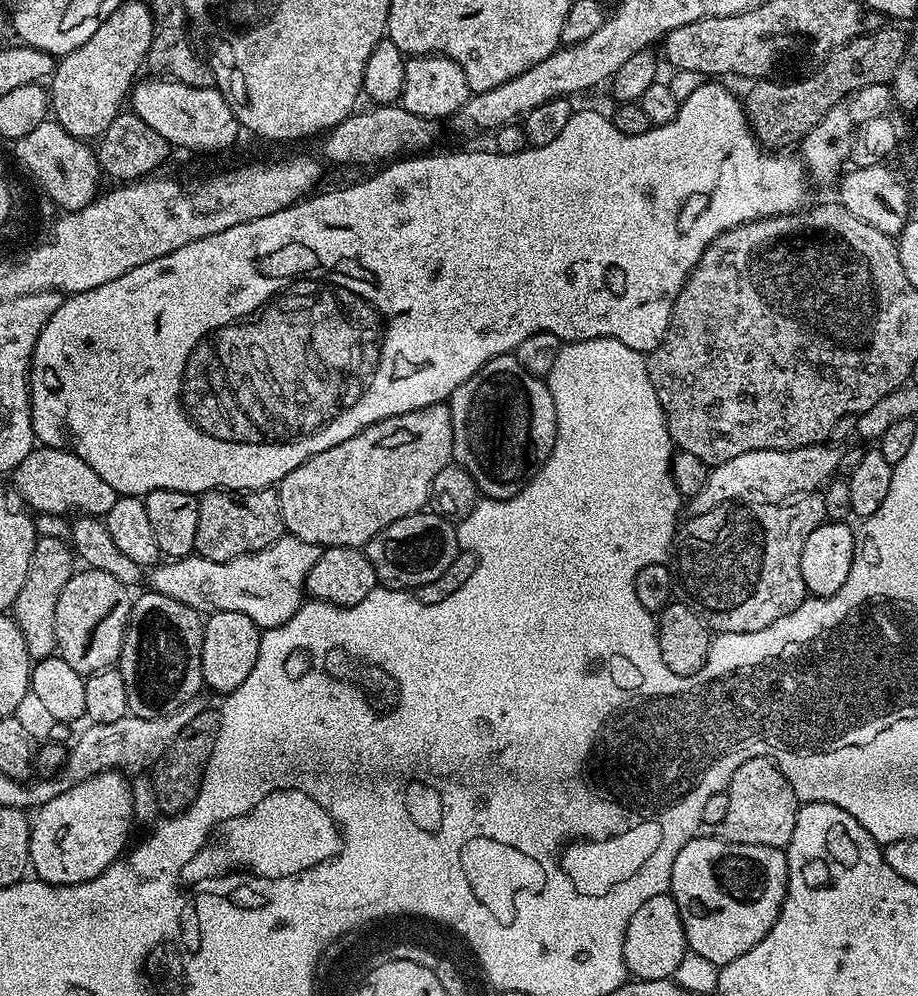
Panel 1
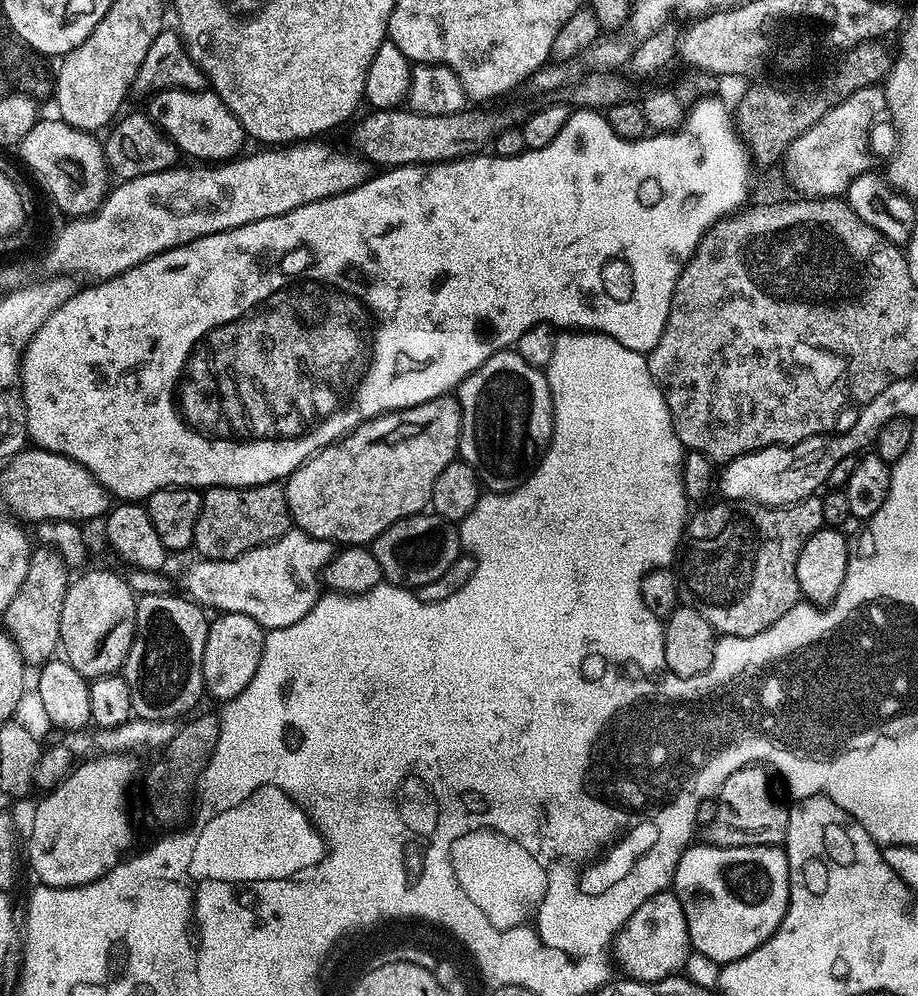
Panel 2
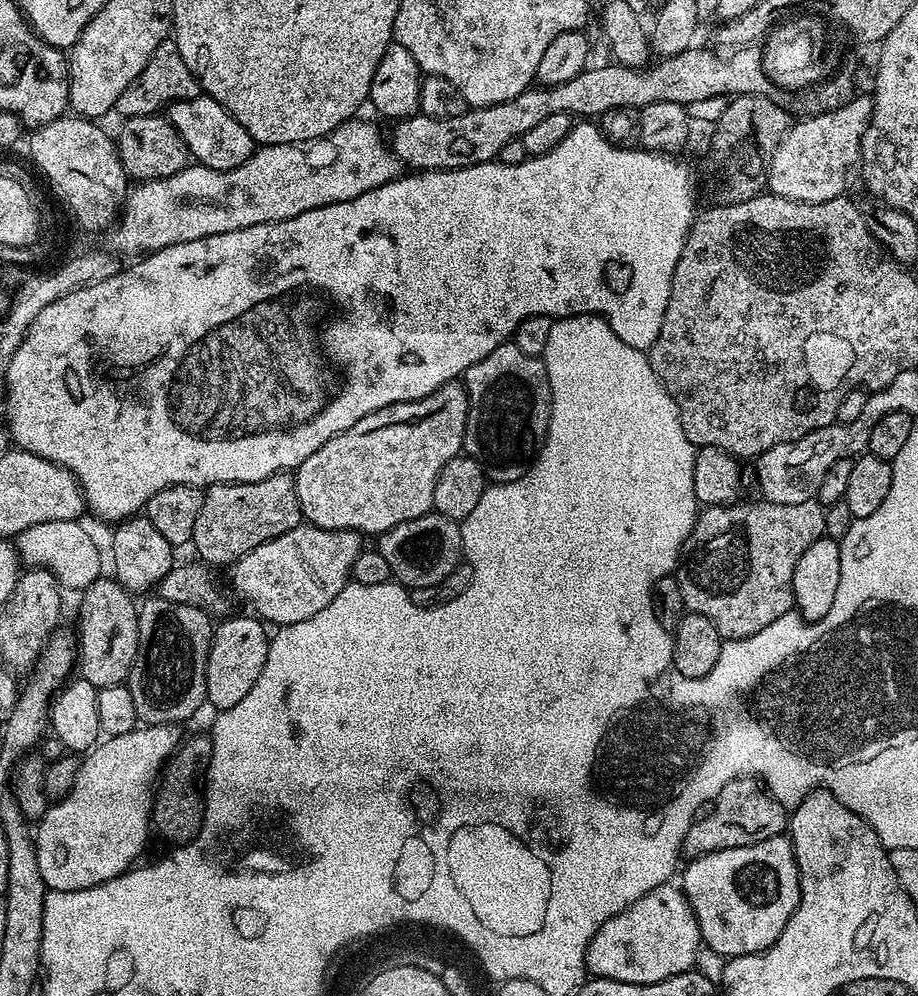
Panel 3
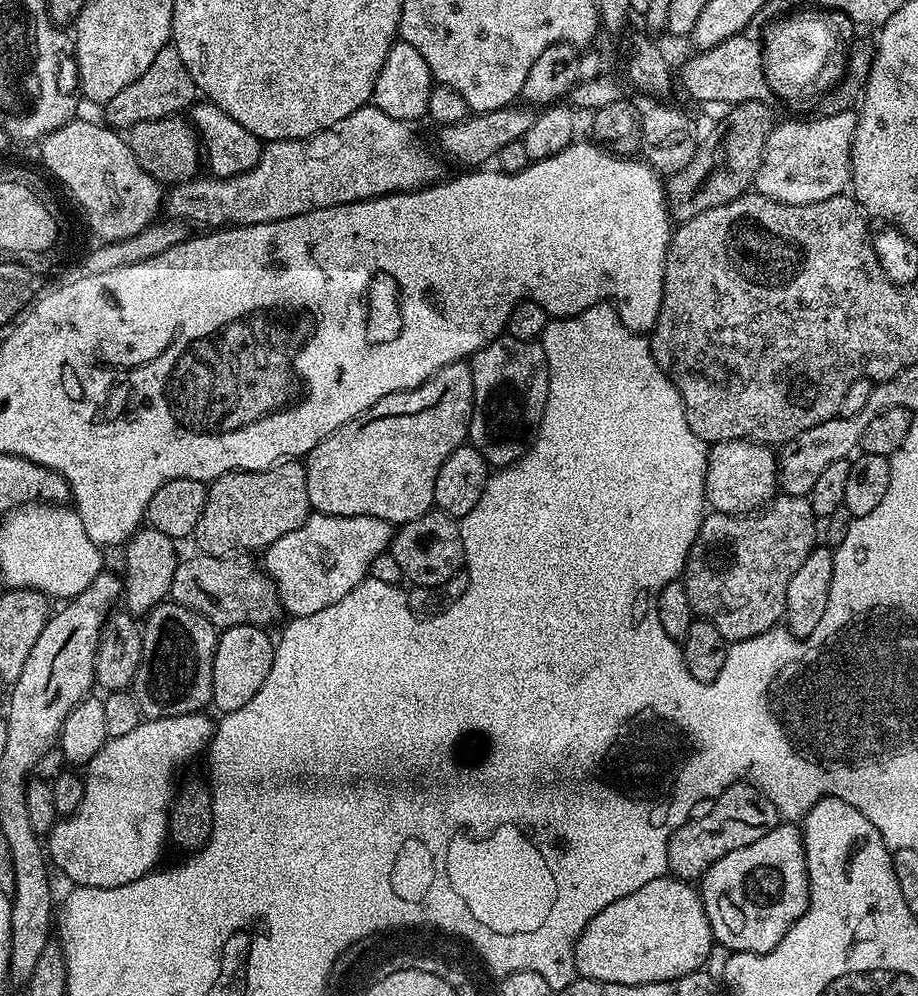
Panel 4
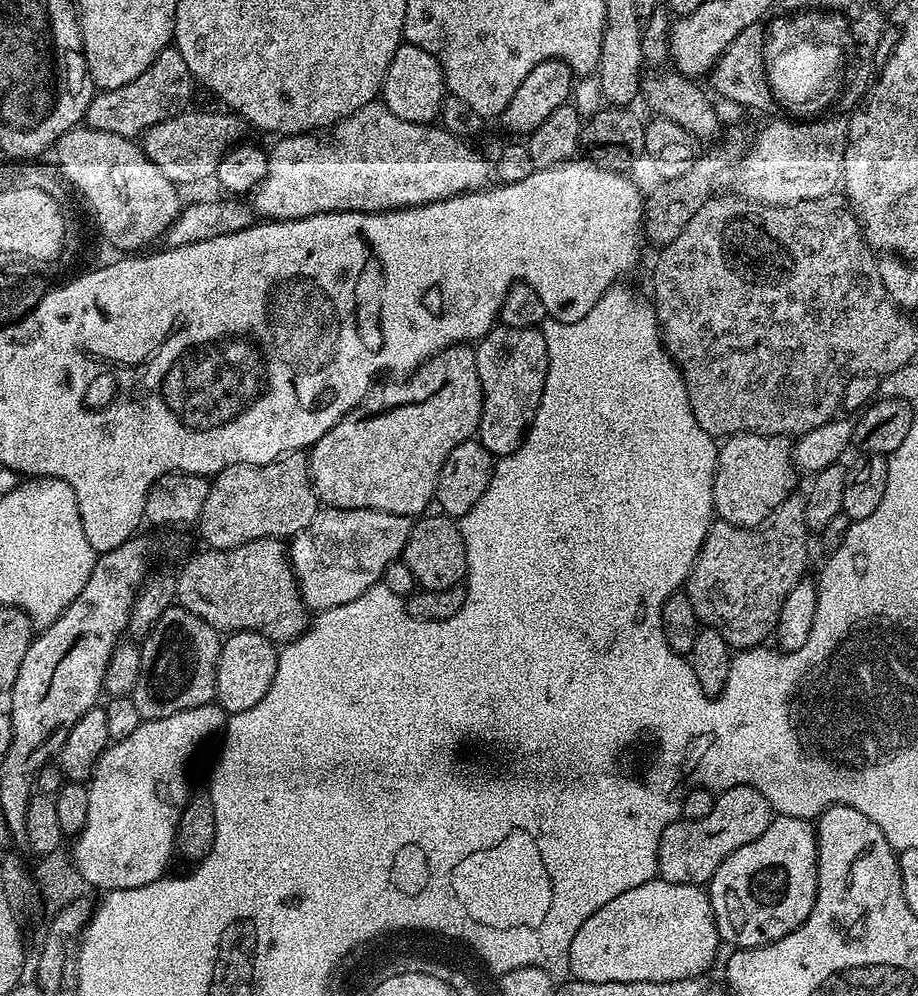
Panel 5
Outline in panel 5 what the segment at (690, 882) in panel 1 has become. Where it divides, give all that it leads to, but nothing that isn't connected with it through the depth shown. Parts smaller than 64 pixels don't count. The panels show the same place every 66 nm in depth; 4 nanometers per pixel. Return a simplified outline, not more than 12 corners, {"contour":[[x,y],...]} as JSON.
{"contour":[[777,815],[714,870],[723,943],[778,942],[816,901],[815,827]]}

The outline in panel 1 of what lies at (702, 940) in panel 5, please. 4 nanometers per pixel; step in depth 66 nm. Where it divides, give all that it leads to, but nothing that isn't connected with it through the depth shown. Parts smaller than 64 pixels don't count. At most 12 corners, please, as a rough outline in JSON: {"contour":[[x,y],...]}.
{"contour":[[671,894],[632,909],[624,964],[635,979],[675,977],[688,951]]}

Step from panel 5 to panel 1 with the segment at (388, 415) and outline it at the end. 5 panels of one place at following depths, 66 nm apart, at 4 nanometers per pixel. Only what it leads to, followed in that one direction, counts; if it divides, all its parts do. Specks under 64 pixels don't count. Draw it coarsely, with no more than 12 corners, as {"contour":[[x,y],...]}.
{"contour":[[452,409],[363,428],[278,485],[287,535],[363,549],[429,503]]}

